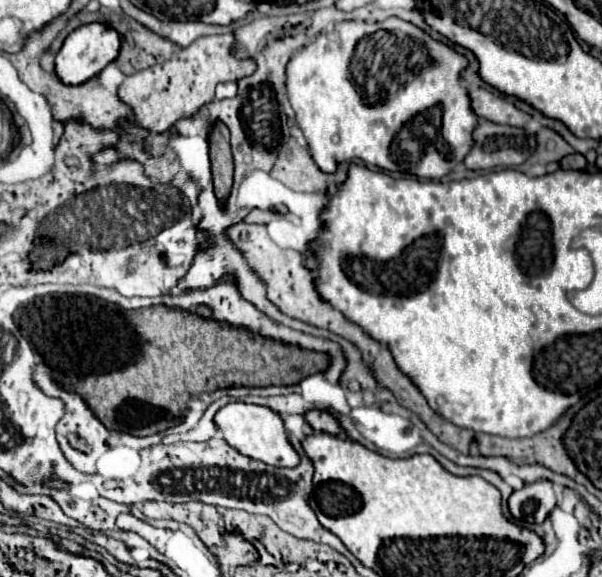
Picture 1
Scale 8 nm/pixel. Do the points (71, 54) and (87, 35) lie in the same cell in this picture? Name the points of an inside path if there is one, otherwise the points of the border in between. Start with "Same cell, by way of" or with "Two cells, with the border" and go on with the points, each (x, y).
Same cell, by way of (79, 45)

